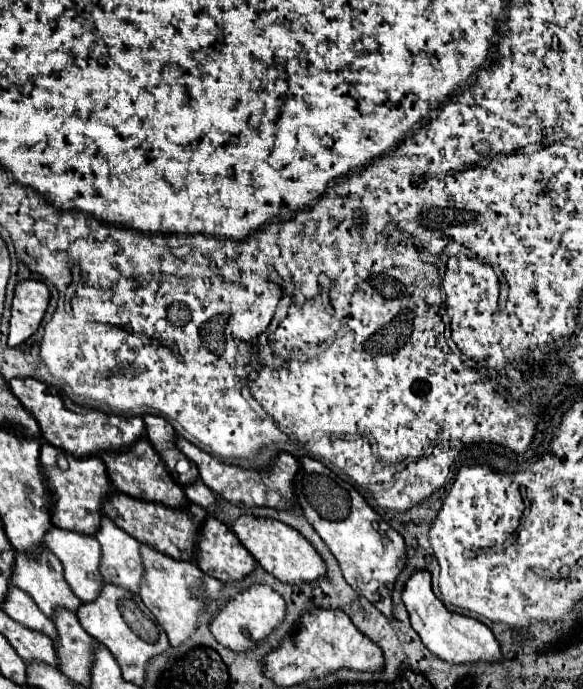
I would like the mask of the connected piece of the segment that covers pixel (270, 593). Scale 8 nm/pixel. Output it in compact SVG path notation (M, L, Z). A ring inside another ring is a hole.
M258 583L258 585L244 589L236 597L228 599L216 611L216 615L208 627L210 627L212 635L218 639L218 643L222 643L224 647L228 647L232 651L246 651L246 649L250 649L250 645L254 645L252 641L260 641L270 631L274 631L276 625L280 625L284 621L284 613L286 613L284 599L270 585Z

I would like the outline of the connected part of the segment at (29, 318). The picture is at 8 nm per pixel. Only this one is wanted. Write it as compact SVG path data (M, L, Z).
M26 279L16 285L12 299L10 333L8 333L10 347L24 343L38 329L46 313L48 301L50 301L50 291L42 281Z

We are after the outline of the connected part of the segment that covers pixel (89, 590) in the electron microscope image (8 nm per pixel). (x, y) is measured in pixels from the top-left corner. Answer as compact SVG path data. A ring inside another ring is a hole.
M52 527L46 533L46 547L64 565L64 579L70 585L70 589L78 595L78 599L80 601L94 601L98 597L98 593L102 589L102 581L104 581L100 571L98 571L98 565L100 565L100 545L98 545L96 537L74 533L74 531L68 531L68 529Z

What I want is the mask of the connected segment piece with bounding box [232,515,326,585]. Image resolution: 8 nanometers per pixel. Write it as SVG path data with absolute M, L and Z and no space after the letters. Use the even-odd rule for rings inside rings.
M242 515L232 525L236 537L240 543L248 549L248 553L274 577L278 577L282 583L310 583L318 577L326 575L326 565L322 557L316 553L316 549L292 527L288 527L282 521L254 517L254 515Z

